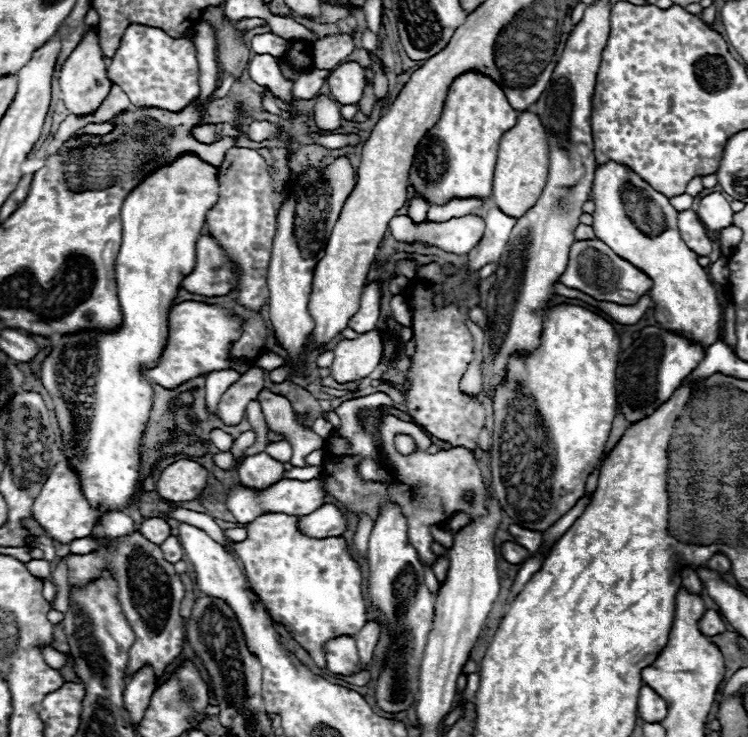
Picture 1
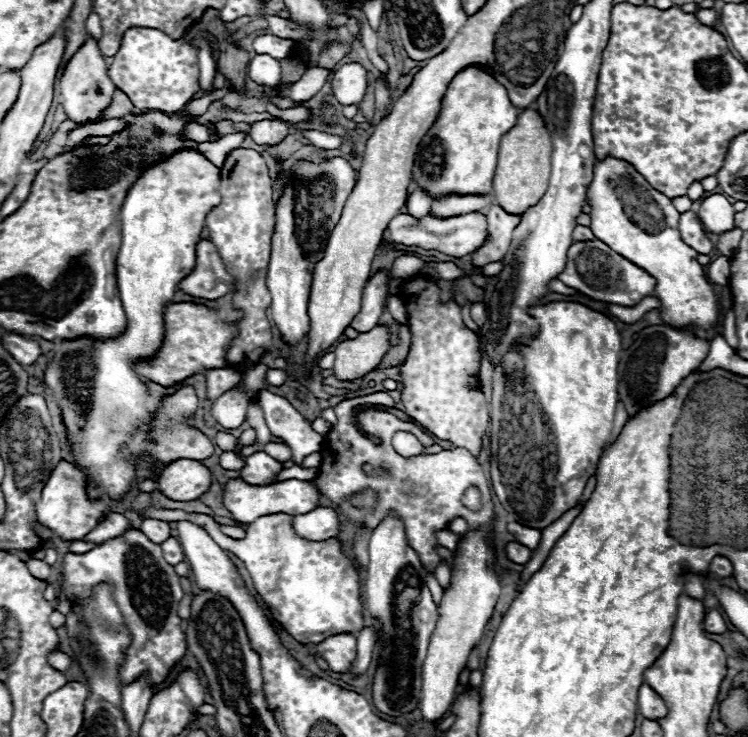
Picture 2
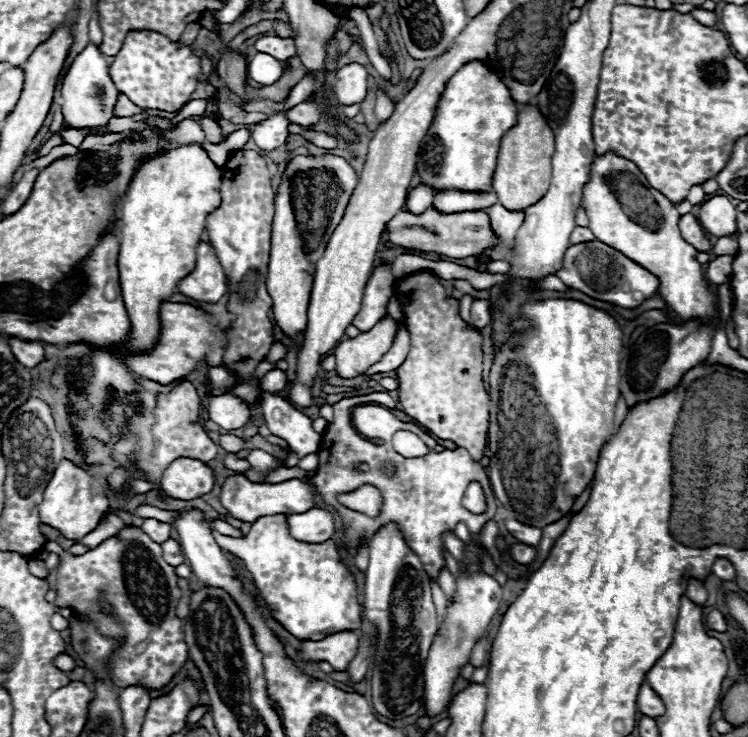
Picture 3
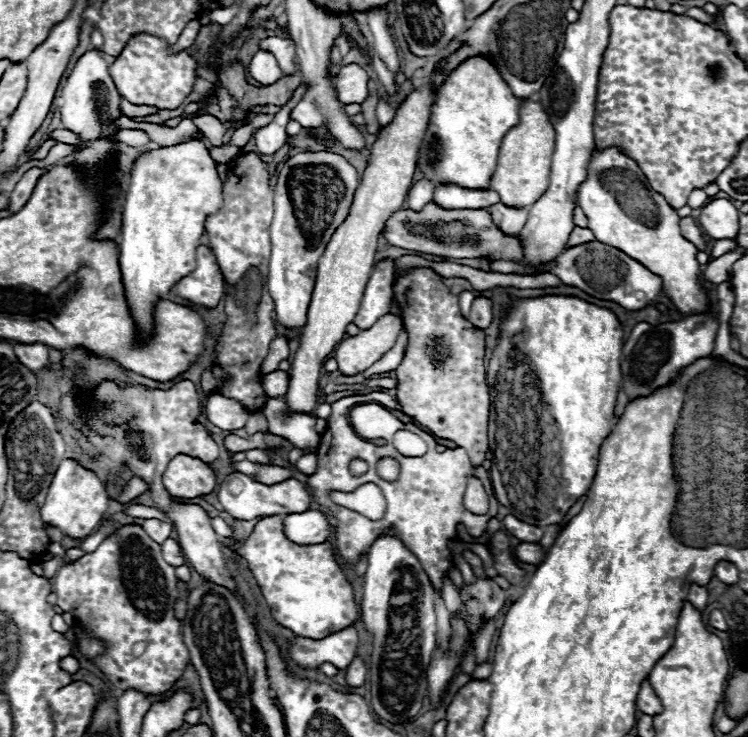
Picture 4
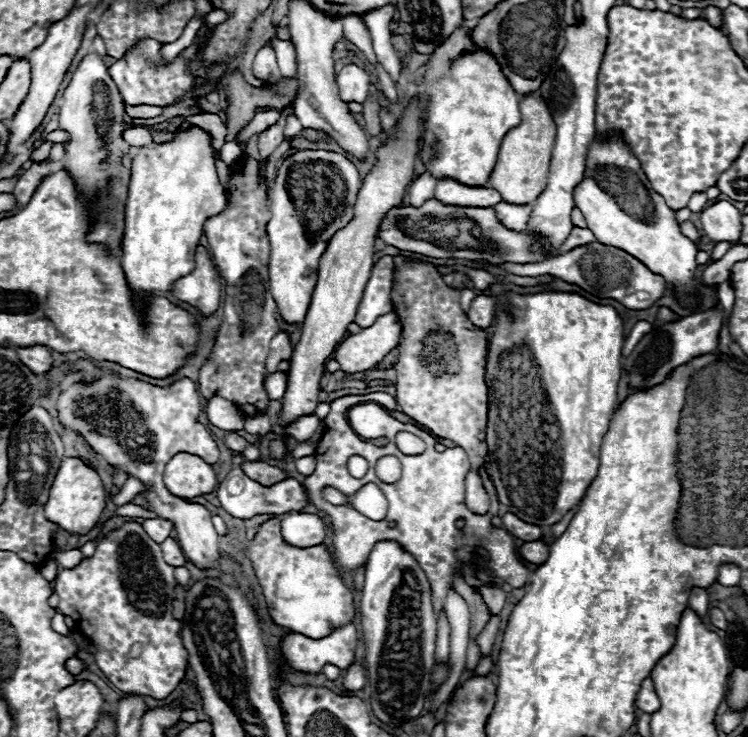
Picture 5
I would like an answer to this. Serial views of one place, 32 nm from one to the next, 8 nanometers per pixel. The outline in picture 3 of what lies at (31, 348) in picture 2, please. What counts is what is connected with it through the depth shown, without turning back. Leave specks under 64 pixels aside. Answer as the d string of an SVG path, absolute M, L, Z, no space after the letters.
M8 336L6 338L14 358L22 364L22 366L36 366L42 358L44 358L44 348L40 342L30 342L30 340L20 340L20 338L14 338L14 336Z

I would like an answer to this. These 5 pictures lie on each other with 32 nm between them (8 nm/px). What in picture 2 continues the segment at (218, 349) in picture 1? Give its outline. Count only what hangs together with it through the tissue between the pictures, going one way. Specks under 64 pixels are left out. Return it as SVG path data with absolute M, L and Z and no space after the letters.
M194 302L170 304L166 308L164 322L166 322L164 344L152 362L140 362L136 366L136 372L140 376L168 388L168 386L184 382L186 378L190 378L202 370L230 366L226 362L226 352L228 352L230 342L238 336L236 322L224 322L220 318L218 310L212 310L204 304L194 304Z

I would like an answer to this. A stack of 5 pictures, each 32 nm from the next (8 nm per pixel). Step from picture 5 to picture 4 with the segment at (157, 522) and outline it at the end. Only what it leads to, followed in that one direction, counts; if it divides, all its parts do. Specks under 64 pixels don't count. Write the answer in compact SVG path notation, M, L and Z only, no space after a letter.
M148 518L142 522L142 528L144 532L148 532L148 536L152 540L156 540L158 544L162 544L166 538L170 538L170 532L172 532L172 524L170 522L162 522L162 520L156 520L156 518Z

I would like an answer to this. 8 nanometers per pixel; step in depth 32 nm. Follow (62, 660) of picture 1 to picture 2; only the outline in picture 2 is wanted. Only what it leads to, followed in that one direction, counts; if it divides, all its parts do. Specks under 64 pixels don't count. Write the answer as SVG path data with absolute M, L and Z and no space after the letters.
M50 652L48 654L48 664L56 670L66 670L70 666L70 656L66 656L64 652Z

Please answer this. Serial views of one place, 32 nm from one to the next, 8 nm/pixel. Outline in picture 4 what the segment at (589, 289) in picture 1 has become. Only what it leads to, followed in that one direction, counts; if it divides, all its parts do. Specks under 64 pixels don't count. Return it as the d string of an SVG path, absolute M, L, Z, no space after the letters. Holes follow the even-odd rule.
M598 240L568 248L560 256L556 266L552 268L552 274L556 274L568 286L580 288L582 292L586 292L594 298L600 298L600 300L612 300L626 310L644 308L662 290L660 276L648 272L648 268L644 268L640 262L632 260L630 256L624 256L624 252L620 252L608 244L602 244ZM638 292L644 292L644 294L638 294Z

